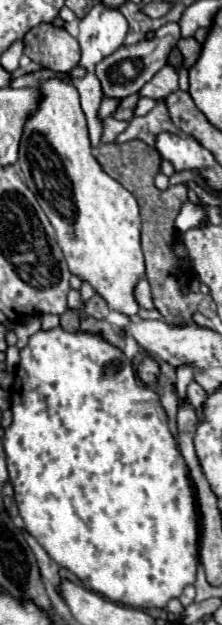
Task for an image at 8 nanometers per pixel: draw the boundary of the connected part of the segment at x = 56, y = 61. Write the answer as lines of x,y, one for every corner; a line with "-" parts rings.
40,24
24,36
24,54
50,70
70,72
78,66
80,46
64,28
54,24

